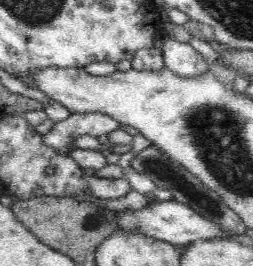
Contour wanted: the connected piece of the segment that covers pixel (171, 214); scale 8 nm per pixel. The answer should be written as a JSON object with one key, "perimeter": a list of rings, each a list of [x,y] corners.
{"perimeter":[[[175,199],[165,201],[154,201],[138,210],[131,211],[126,208],[125,212],[118,212],[119,230],[140,229],[144,233],[151,235],[152,238],[164,239],[164,242],[170,242],[178,248],[188,248],[194,242],[200,240],[220,240],[222,238],[231,239],[226,233],[220,231],[220,227],[206,217],[192,210],[192,207],[179,203]]]}

